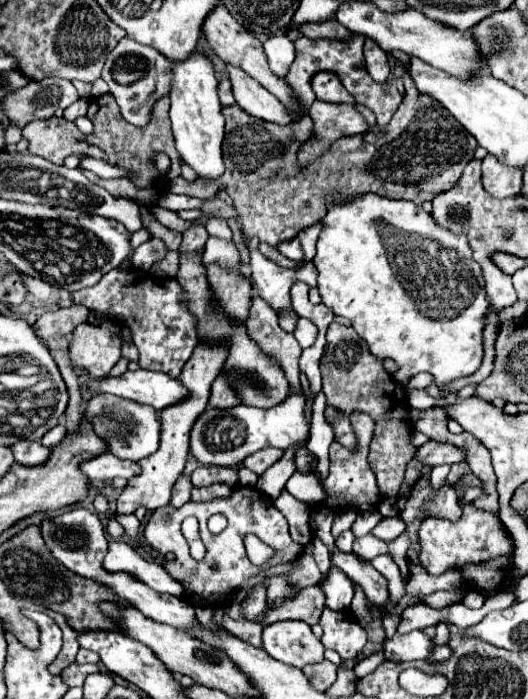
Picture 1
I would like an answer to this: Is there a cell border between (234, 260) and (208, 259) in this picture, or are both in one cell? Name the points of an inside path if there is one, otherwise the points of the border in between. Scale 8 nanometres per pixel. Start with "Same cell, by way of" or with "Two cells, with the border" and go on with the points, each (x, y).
Same cell, by way of (210, 257)

